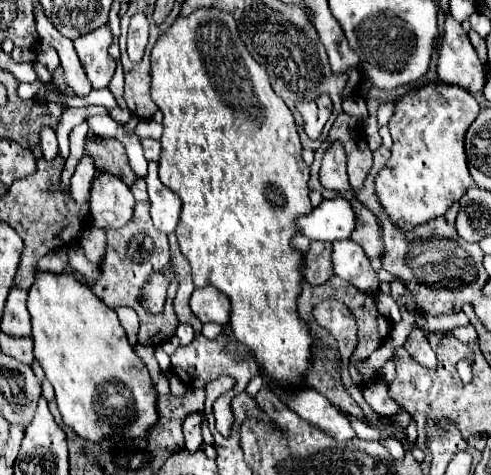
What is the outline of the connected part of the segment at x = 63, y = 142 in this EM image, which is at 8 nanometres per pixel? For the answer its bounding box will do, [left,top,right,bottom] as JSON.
[55,105,95,160]

